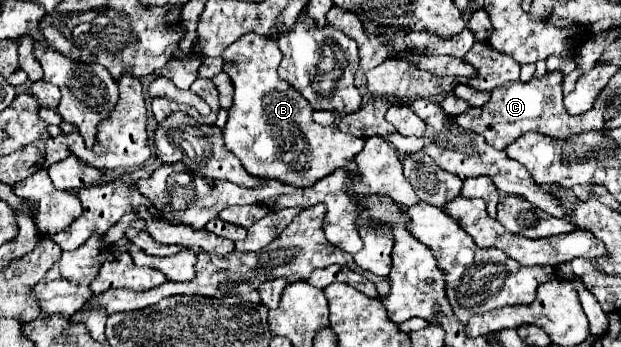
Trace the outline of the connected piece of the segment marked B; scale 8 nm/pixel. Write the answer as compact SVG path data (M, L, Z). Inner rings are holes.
M249 33L228 46L222 59L223 72L231 76L235 86L223 140L249 174L309 188L337 168L357 172L355 156L363 150L365 140L341 132L337 124L319 126L313 122L313 106L277 74L281 50L276 41Z

